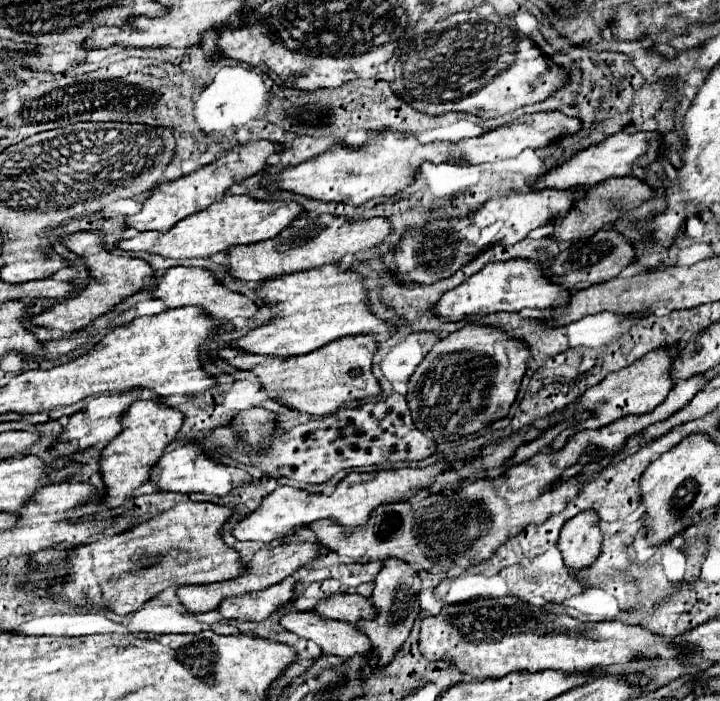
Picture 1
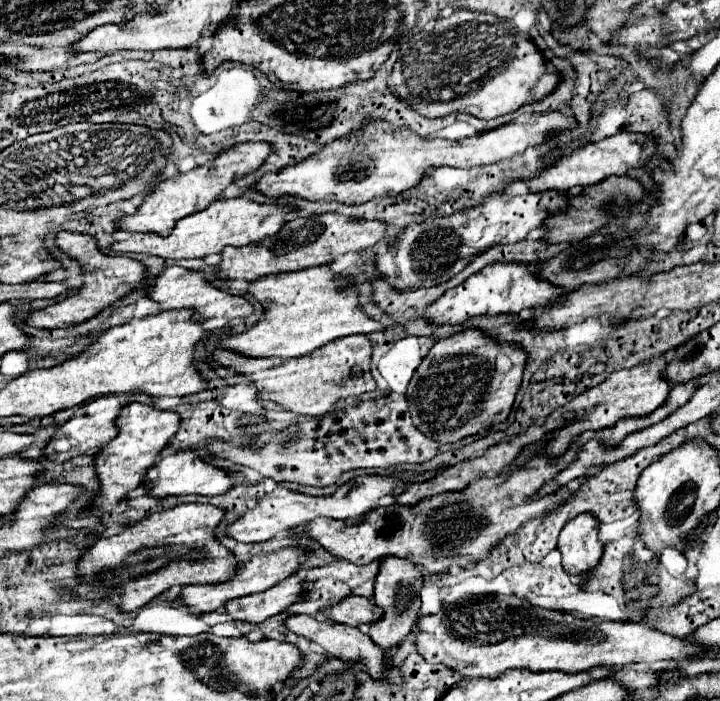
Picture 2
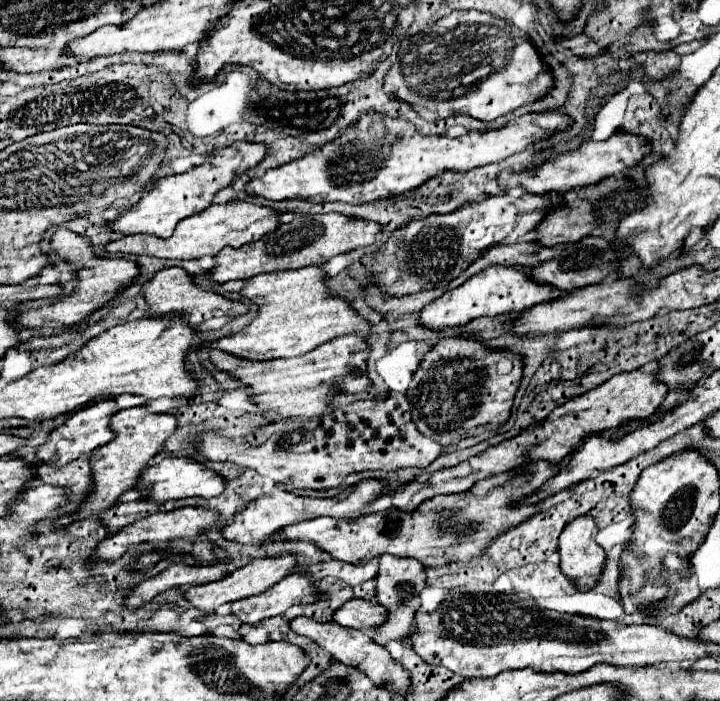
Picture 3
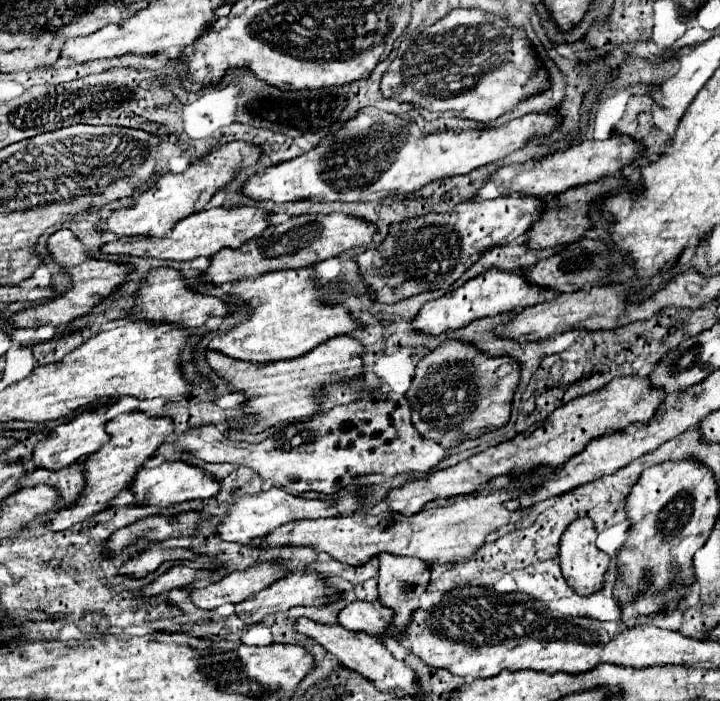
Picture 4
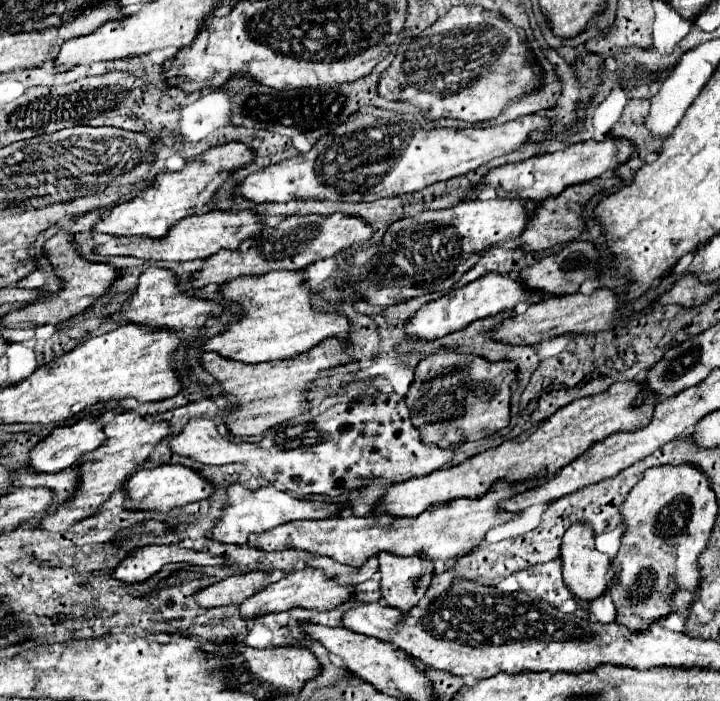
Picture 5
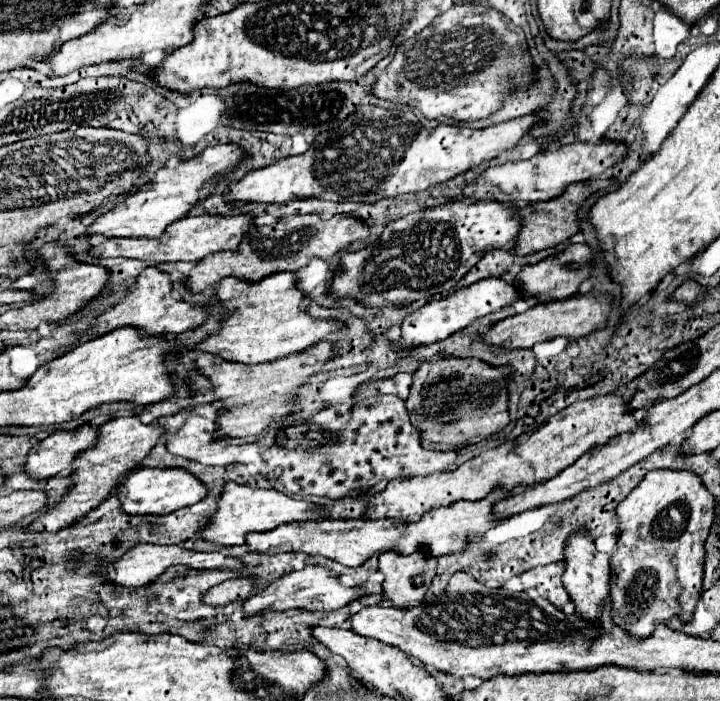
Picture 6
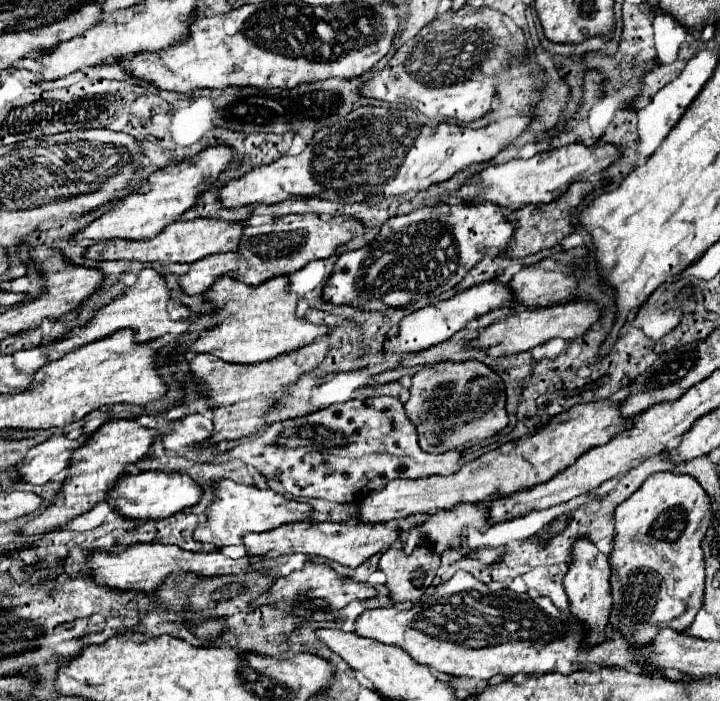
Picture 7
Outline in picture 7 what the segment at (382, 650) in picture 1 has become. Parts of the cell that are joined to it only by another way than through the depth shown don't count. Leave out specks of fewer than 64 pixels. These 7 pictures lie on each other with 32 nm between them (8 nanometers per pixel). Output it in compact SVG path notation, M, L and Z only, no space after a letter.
M396 544L396 548L380 556L380 570L386 574L388 596L394 604L418 604L432 584L438 566L440 556L428 552L428 548L416 548L416 552L406 556L400 544Z

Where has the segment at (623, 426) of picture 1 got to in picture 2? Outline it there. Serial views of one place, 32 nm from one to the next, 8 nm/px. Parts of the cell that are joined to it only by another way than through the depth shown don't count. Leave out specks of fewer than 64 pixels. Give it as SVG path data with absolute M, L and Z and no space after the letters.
M694 378L690 382L676 384L670 390L668 400L656 408L648 416L636 416L636 418L624 418L618 424L604 428L604 430L588 430L582 432L570 448L562 456L534 456L534 468L528 466L512 466L506 472L502 472L496 478L480 478L472 484L468 484L460 492L444 492L432 498L424 498L412 506L400 506L390 504L386 508L372 510L362 524L346 526L340 524L340 520L314 520L308 524L302 524L302 528L292 528L290 534L302 534L308 532L312 538L318 540L320 546L324 546L330 554L338 558L346 558L354 564L370 564L372 560L382 560L384 556L398 556L410 562L416 562L416 568L420 572L432 572L442 574L446 572L454 560L484 560L490 550L500 544L508 534L514 534L524 522L534 518L544 518L548 512L554 512L562 506L562 494L572 494L566 486L560 488L554 494L546 494L538 498L538 490L556 478L572 460L576 460L580 448L588 440L598 440L600 444L608 444L610 448L620 444L628 434L638 432L642 428L648 428L660 420L664 420L668 414L684 406L692 394L700 388L700 378Z

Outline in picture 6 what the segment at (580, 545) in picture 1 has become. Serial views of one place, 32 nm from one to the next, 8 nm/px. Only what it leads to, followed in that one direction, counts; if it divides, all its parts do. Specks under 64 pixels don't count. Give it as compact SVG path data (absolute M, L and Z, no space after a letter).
M580 528L578 532L572 532L572 536L568 536L566 546L564 546L564 562L566 562L566 570L562 576L564 588L568 590L576 612L584 614L584 618L588 620L596 620L598 614L598 604L608 600L610 596L610 564L608 564L608 554L600 554L594 548L594 538L592 534L588 534L586 528Z

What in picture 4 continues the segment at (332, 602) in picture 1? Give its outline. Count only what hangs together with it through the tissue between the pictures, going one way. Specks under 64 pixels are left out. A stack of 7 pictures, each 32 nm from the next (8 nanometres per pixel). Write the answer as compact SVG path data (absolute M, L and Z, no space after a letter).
M354 600L344 610L338 612L338 624L356 632L382 634L384 628L390 624L390 620L392 610L382 606L378 600L374 602Z

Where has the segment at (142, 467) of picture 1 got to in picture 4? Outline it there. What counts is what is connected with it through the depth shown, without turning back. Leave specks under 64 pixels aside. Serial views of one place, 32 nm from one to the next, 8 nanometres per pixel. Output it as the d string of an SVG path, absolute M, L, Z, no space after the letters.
M132 410L132 412L124 412L124 414L118 414L116 418L112 418L108 422L108 432L110 432L112 440L86 458L86 488L84 488L80 500L72 508L60 510L54 516L54 520L48 522L50 530L66 530L66 528L74 526L76 522L82 522L82 520L106 510L110 500L116 498L116 494L120 490L130 488L130 484L134 482L134 476L140 472L142 464L146 460L150 460L156 454L156 450L160 448L160 444L166 440L166 436L170 436L174 432L174 420L168 416L154 418L142 410Z

